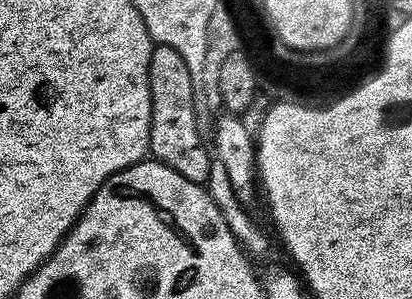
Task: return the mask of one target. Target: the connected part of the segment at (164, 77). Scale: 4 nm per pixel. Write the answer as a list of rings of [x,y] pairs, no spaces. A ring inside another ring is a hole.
[[[160,44],[152,47],[151,64],[148,66],[151,90],[151,144],[150,155],[159,163],[169,166],[169,170],[175,170],[181,174],[181,178],[189,178],[189,182],[206,185],[212,179],[211,164],[213,168],[213,156],[199,145],[199,120],[195,117],[195,84],[191,81],[192,65],[177,54],[169,46]]]

